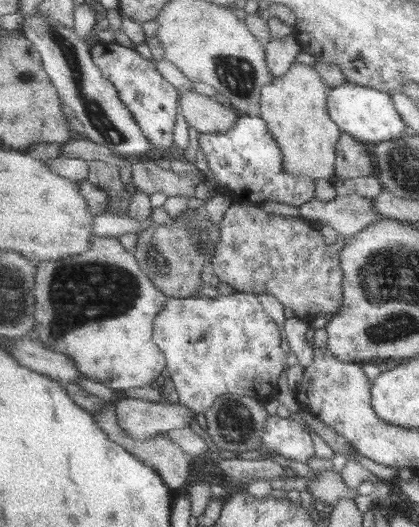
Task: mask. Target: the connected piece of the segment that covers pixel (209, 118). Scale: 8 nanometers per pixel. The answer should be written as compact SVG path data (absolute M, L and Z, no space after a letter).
M192 89L182 91L180 104L181 114L196 134L230 131L242 115L232 105L226 107Z

